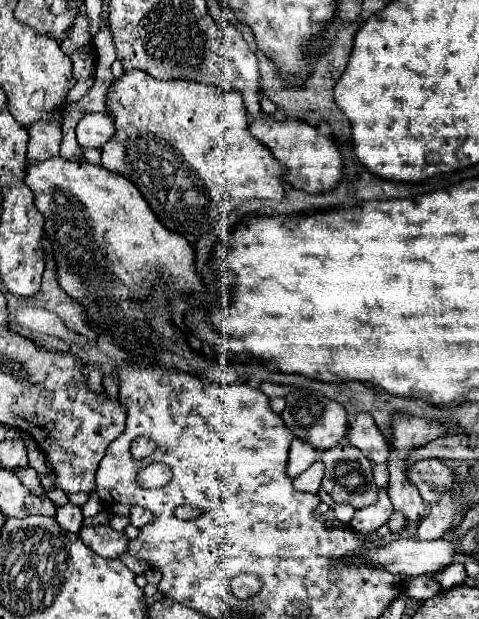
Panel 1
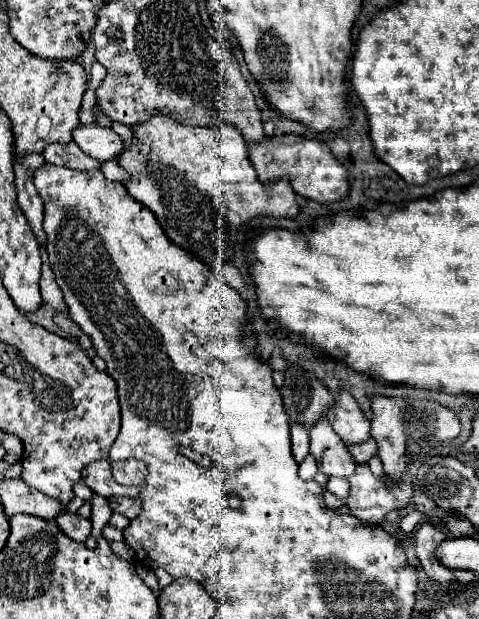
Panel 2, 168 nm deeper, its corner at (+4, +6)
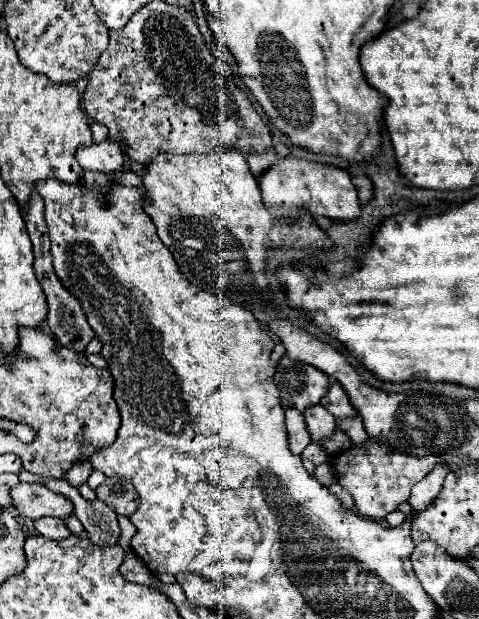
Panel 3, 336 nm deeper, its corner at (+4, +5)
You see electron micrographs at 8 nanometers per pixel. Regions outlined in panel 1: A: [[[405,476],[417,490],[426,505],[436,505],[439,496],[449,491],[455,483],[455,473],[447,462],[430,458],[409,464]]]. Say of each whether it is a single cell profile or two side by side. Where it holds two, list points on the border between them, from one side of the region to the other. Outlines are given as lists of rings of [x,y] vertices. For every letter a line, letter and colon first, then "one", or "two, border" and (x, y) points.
A: one

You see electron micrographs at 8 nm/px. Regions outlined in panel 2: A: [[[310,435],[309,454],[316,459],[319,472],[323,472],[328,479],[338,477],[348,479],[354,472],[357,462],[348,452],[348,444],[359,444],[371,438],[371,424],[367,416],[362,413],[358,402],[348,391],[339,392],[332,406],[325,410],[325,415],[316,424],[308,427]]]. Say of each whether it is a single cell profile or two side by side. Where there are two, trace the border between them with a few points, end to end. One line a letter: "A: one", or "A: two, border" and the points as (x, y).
A: two, border (325, 415), (333, 431), (346, 445)

